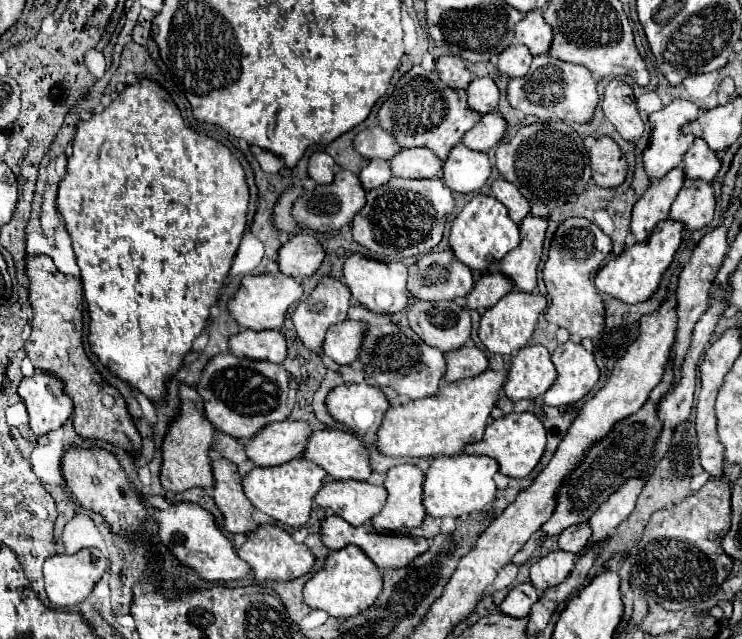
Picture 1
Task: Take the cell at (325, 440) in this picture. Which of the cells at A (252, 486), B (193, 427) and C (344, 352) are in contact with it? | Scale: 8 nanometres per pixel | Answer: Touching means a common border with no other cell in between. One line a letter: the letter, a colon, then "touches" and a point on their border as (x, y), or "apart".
A: touches (318, 465)
B: apart
C: apart

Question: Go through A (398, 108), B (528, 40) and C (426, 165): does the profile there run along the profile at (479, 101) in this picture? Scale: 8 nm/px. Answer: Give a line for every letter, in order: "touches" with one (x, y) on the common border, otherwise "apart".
A: touches (469, 104)
B: apart
C: apart

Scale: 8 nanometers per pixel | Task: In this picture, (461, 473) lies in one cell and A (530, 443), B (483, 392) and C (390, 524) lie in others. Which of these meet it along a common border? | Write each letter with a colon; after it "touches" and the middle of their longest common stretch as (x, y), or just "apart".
A: touches (484, 455)
B: touches (446, 455)
C: touches (422, 495)

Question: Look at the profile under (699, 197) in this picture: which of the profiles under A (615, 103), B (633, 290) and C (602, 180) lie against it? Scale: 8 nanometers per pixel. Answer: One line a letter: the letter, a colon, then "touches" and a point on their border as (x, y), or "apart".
A: apart
B: touches (679, 220)
C: apart

